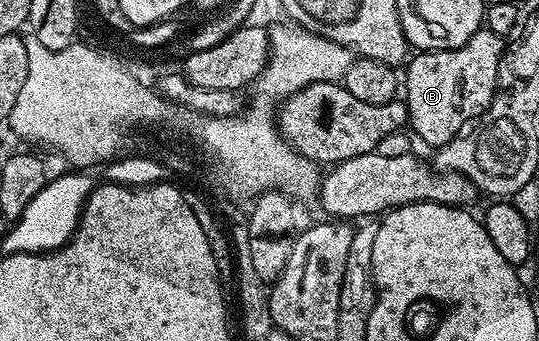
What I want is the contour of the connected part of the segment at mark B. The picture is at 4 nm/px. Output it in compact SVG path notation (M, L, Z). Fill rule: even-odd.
M483 27L457 49L417 52L416 58L407 62L408 70L402 73L402 97L408 106L411 132L431 147L450 143L461 129L488 110L498 92L500 61L505 55L505 38Z

